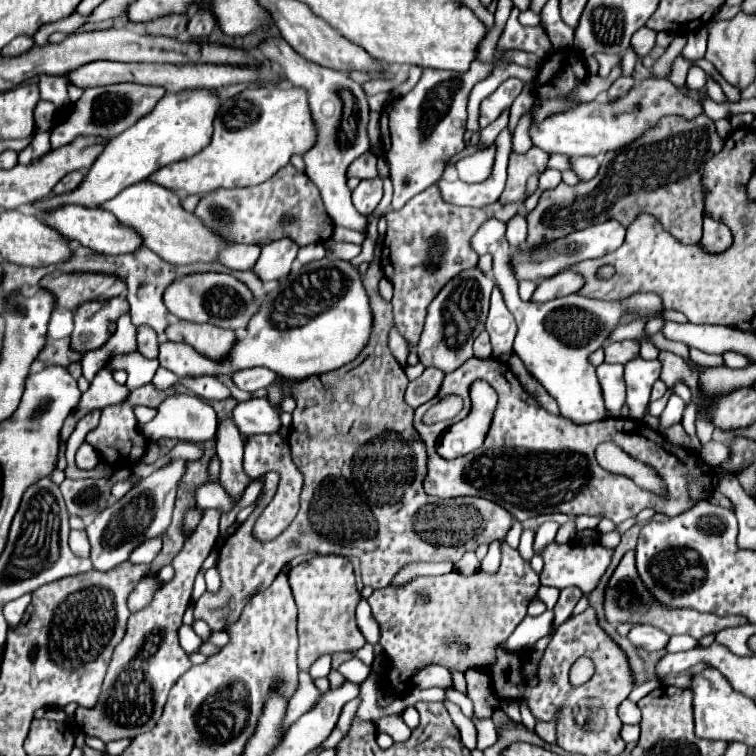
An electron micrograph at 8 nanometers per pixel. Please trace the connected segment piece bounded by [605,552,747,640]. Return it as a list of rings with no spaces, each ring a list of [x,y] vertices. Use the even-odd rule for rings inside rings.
[[[627,552],[623,556],[615,574],[609,580],[609,586],[607,586],[607,592],[605,592],[605,616],[613,624],[617,624],[617,622],[653,624],[653,626],[661,628],[663,632],[667,632],[669,636],[689,634],[695,640],[699,640],[705,634],[713,634],[713,632],[719,632],[723,628],[729,628],[729,626],[747,624],[747,620],[743,616],[721,618],[721,616],[715,616],[715,614],[701,614],[697,610],[671,610],[671,608],[663,608],[661,604],[655,604],[655,600],[649,596],[649,592],[645,590],[643,582],[639,580],[639,574],[635,570],[635,552]]]

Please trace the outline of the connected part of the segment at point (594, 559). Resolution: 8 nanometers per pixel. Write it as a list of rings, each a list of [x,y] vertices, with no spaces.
[[[571,540],[567,544],[551,542],[541,550],[541,558],[545,562],[543,572],[539,574],[541,584],[543,586],[555,586],[555,588],[577,586],[579,590],[583,590],[583,594],[589,594],[591,590],[595,590],[595,586],[599,584],[607,566],[611,564],[611,556],[613,556],[613,550],[601,546],[597,540],[593,540],[591,544],[581,544],[579,540]]]

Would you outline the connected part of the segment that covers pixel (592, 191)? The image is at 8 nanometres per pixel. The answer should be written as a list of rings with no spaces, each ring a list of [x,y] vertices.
[[[701,114],[695,120],[665,116],[659,124],[655,124],[655,128],[649,128],[631,144],[607,152],[599,174],[593,180],[577,186],[561,182],[559,186],[541,192],[535,210],[527,216],[527,248],[535,248],[537,244],[551,242],[559,236],[567,236],[569,232],[607,220],[617,220],[627,228],[641,210],[657,216],[663,228],[679,242],[699,242],[705,202],[701,174],[707,160],[721,148],[723,138],[717,136],[715,124],[709,116]]]

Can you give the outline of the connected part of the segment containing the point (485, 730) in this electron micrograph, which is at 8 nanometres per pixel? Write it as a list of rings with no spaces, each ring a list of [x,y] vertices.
[[[475,720],[475,726],[477,726],[477,748],[479,750],[485,750],[489,746],[493,746],[497,742],[497,730],[493,726],[491,720]]]

